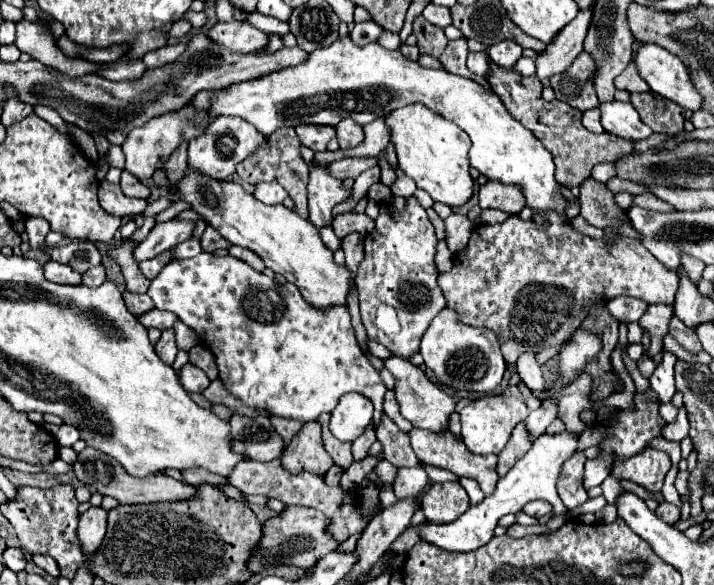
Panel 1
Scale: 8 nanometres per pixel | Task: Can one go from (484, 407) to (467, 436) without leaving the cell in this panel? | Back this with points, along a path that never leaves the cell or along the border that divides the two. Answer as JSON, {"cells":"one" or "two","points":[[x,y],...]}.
{"cells":"one","points":[[475,435]]}

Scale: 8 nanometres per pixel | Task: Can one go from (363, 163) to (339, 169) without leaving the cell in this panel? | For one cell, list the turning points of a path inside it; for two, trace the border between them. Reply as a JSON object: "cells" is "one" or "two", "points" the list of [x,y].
{"cells":"one","points":[[351,164]]}

